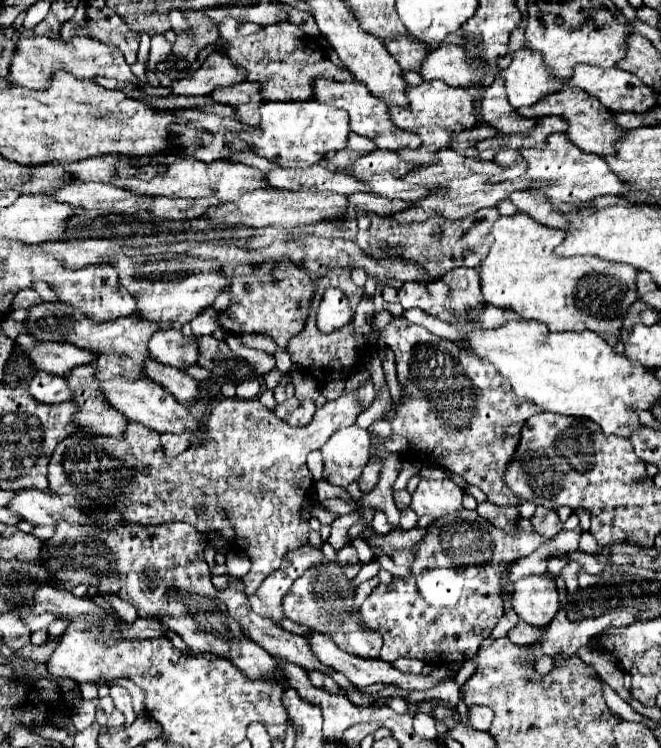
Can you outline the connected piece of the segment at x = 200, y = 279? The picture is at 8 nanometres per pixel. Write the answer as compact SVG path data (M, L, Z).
M199 273L199 275L187 275L179 277L177 281L157 281L147 279L147 287L141 293L135 293L137 297L137 315L143 315L147 321L167 323L175 321L179 327L193 321L201 311L213 307L217 295L229 285L229 281L221 273Z

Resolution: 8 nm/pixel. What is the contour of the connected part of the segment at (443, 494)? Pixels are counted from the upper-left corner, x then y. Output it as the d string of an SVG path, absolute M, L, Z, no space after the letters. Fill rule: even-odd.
M422 478L411 496L410 508L417 515L431 515L435 519L463 509L465 491L451 479L433 481Z

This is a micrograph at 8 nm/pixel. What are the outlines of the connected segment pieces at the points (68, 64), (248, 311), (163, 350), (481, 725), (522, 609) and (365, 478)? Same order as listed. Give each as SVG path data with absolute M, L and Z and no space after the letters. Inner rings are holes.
M21 37L17 41L17 51L13 55L13 65L9 79L27 89L47 89L51 77L59 71L67 71L77 79L95 79L95 77L115 77L117 81L133 83L139 87L139 79L131 73L131 67L125 63L123 53L107 43L89 37L73 37L71 41L49 39L49 37Z
M285 261L279 267L267 263L259 267L235 267L235 271L223 269L223 273L233 283L229 287L229 293L233 293L233 305L219 315L219 323L227 333L267 333L277 347L285 349L287 341L303 331L315 295L313 277L305 269Z
M167 329L153 335L153 339L149 341L149 353L155 361L163 365L187 369L197 365L197 357L199 357L197 337L193 335L187 337L177 329Z
M473 705L467 709L467 719L463 719L463 723L469 723L473 729L487 731L491 719L493 719L493 713L487 707Z
M543 575L519 579L515 583L513 609L525 623L537 629L549 625L559 611L559 593L555 581L549 581Z
M373 455L371 461L369 461L369 465L363 469L363 475L361 475L361 481L359 481L359 489L363 493L369 493L377 485L379 471L381 471L381 459L377 455Z

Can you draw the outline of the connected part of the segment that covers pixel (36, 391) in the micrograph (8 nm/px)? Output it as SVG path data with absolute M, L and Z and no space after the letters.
M39 371L31 379L29 389L31 389L33 397L41 403L59 403L59 401L71 401L73 399L73 391L69 389L65 377L43 373L43 371Z

